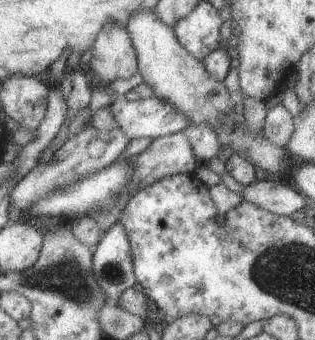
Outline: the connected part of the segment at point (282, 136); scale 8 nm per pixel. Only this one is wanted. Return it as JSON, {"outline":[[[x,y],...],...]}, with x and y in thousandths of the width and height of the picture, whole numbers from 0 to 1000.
{"outline":[[[879,306],[860,321],[848,321],[838,371],[832,374],[835,397],[883,429],[905,432],[927,406],[940,374],[940,350],[895,309]]]}

